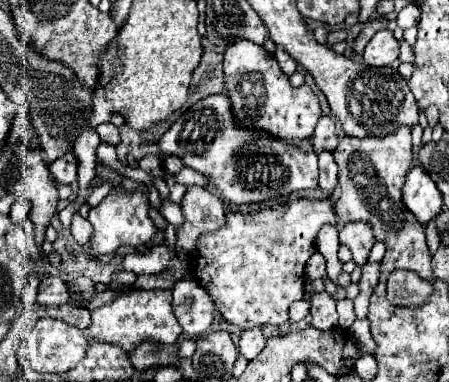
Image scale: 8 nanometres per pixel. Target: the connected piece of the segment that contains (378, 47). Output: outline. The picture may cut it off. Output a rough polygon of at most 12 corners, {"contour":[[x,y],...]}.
{"contour":[[379,30],[363,52],[369,66],[389,66],[399,58],[399,42]]}

